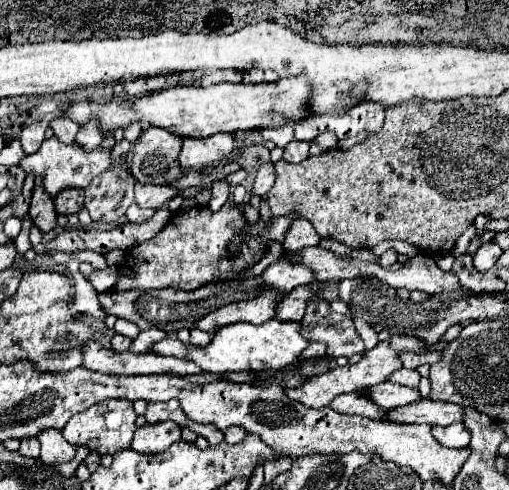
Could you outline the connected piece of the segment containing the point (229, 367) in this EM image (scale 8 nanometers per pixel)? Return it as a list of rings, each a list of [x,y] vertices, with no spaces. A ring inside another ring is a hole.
[[[270,319],[262,325],[252,323],[232,323],[228,327],[220,327],[212,335],[212,341],[206,347],[184,345],[176,337],[166,337],[152,349],[160,355],[172,355],[178,359],[186,359],[196,363],[206,373],[228,373],[228,371],[266,371],[266,369],[282,369],[294,363],[300,353],[308,347],[308,341],[300,335],[300,323],[294,321],[278,321]]]

